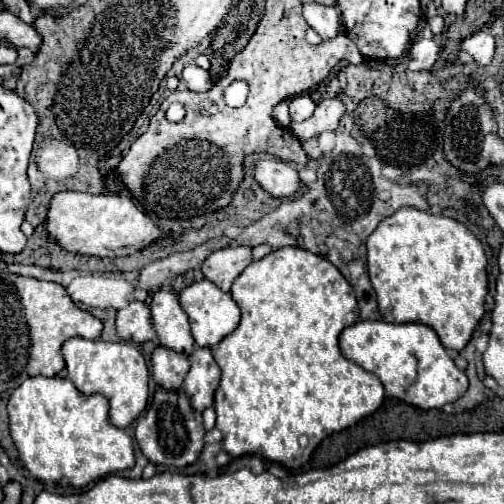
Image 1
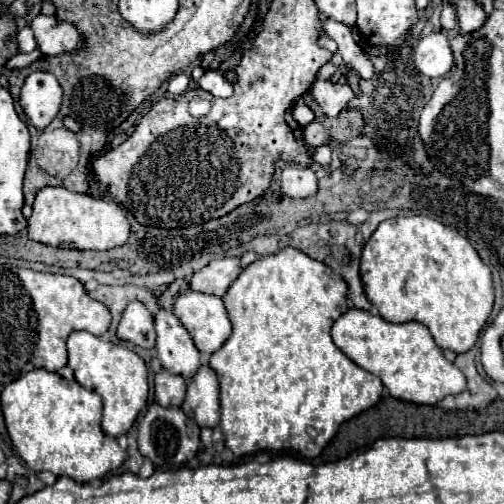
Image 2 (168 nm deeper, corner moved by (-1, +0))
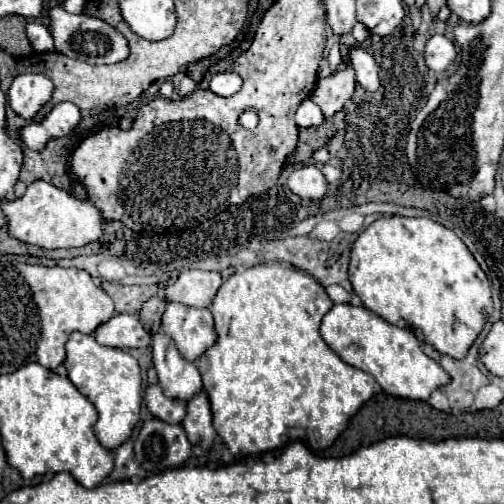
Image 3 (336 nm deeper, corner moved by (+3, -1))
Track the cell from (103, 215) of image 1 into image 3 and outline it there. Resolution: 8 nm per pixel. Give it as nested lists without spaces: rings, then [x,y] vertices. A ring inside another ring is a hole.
[[[37,180],[33,182],[25,196],[13,202],[3,204],[3,212],[7,216],[9,234],[25,244],[39,246],[43,250],[57,248],[79,248],[91,244],[103,236],[103,216],[101,210],[91,200],[79,200],[57,186]]]

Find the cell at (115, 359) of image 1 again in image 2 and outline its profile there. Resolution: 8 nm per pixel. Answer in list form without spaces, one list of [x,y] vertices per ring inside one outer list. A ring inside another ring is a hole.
[[[73,331],[67,341],[67,351],[75,381],[87,389],[93,389],[97,395],[101,395],[101,399],[105,399],[105,411],[101,419],[103,433],[111,437],[127,433],[133,427],[139,411],[147,405],[149,383],[145,361],[135,351],[105,341],[103,337],[95,337],[87,331]]]

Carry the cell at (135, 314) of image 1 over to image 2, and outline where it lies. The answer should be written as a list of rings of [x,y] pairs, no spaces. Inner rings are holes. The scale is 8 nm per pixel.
[[[131,301],[119,321],[117,337],[121,341],[129,341],[133,345],[139,345],[143,349],[155,347],[155,329],[153,329],[153,315],[149,309],[139,303]]]

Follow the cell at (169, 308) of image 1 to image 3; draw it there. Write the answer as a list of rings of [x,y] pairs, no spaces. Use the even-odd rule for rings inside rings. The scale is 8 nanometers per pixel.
[[[157,332],[153,336],[153,366],[159,376],[161,388],[169,392],[169,396],[177,396],[179,400],[189,400],[203,388],[201,374],[197,366],[181,356],[171,336]]]

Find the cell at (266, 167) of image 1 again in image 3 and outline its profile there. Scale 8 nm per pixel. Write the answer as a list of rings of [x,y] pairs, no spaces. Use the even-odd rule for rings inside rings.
[[[313,164],[295,168],[287,178],[287,186],[299,198],[309,198],[309,200],[321,200],[327,192],[327,180],[323,178],[321,170]]]

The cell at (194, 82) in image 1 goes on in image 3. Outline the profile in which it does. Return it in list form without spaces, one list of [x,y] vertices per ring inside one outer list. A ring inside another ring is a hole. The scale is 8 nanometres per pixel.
[[[219,72],[211,76],[209,80],[209,90],[217,96],[233,96],[241,88],[241,78],[233,72]]]

